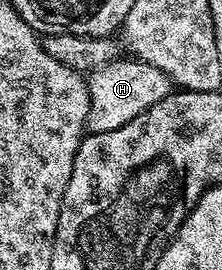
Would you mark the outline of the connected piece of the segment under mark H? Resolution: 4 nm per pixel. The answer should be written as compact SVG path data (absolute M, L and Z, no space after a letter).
M134 57L117 58L109 65L90 72L86 80L91 94L87 131L93 135L121 129L121 125L133 121L133 117L145 113L145 109L157 105L157 101L161 101L173 91L171 78L161 73L161 69L148 63L141 63Z

